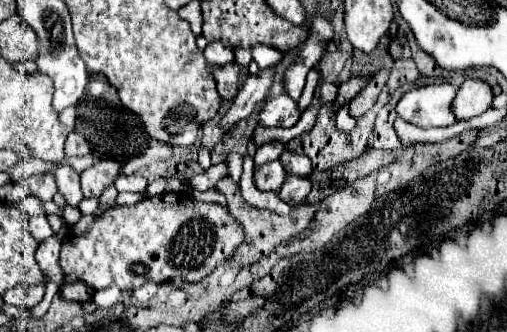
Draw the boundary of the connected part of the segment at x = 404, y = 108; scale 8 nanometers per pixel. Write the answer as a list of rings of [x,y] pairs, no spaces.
[[[449,82],[419,86],[403,94],[397,104],[397,114],[411,124],[421,128],[431,126],[449,126],[455,124],[457,118],[451,112],[451,102],[457,94],[457,88]]]

